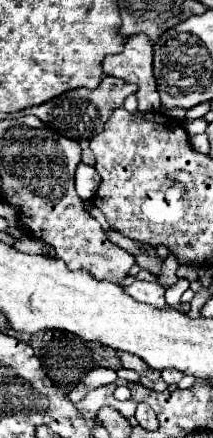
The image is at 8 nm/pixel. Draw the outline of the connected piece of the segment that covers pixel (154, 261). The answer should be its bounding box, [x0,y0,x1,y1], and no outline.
[107,231,163,275]

